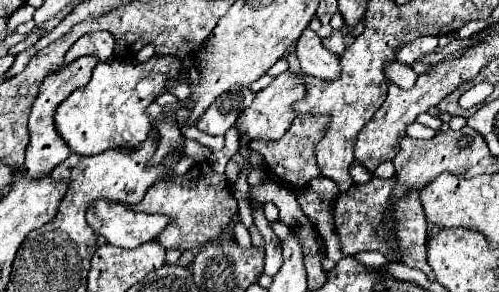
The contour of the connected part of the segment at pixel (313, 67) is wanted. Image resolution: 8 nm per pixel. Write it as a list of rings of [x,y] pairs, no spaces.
[[[309,27],[303,29],[301,37],[293,43],[293,53],[297,55],[303,71],[325,81],[339,77],[339,57],[331,53],[323,45],[323,39]]]

